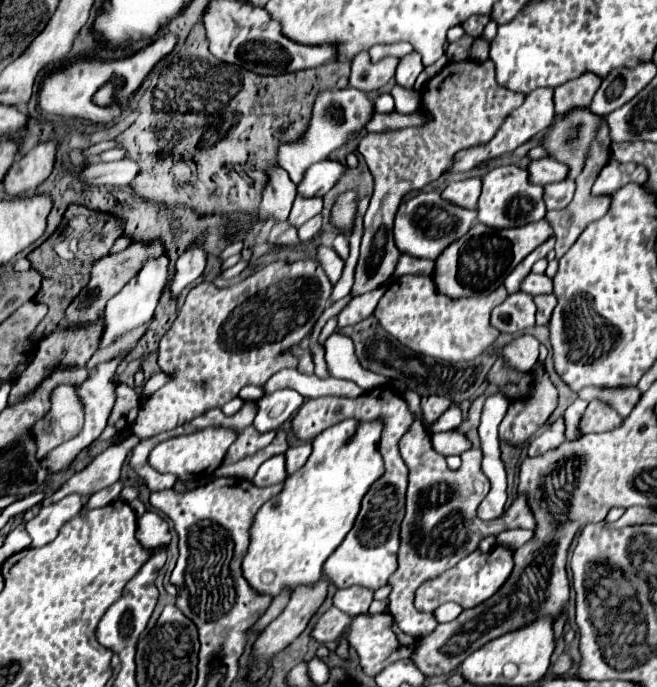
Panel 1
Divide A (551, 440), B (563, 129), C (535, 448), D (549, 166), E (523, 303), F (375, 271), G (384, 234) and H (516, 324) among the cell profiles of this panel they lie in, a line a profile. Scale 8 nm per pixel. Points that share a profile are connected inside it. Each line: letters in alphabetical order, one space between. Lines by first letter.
A C
B
D
E H
F G

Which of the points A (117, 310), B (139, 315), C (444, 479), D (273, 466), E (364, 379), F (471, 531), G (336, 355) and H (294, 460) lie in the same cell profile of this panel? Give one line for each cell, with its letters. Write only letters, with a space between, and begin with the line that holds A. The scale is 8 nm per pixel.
A B
C F
D
E G
H

